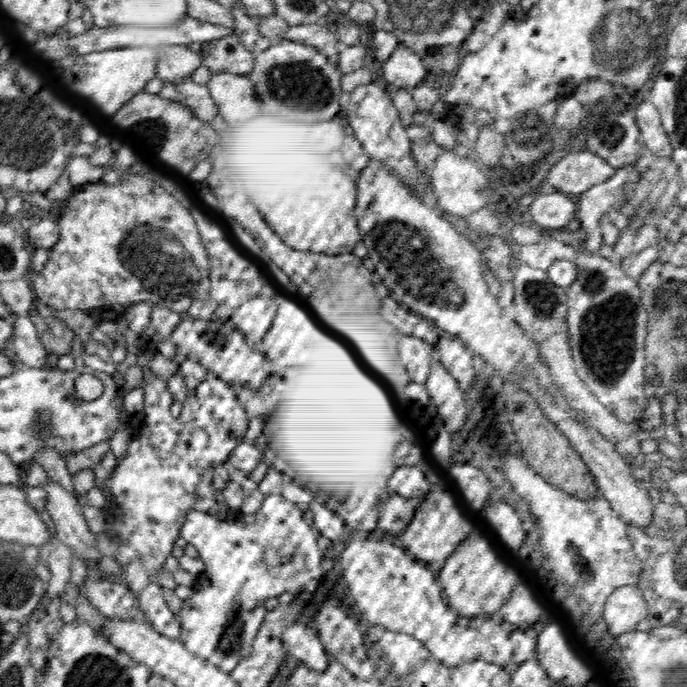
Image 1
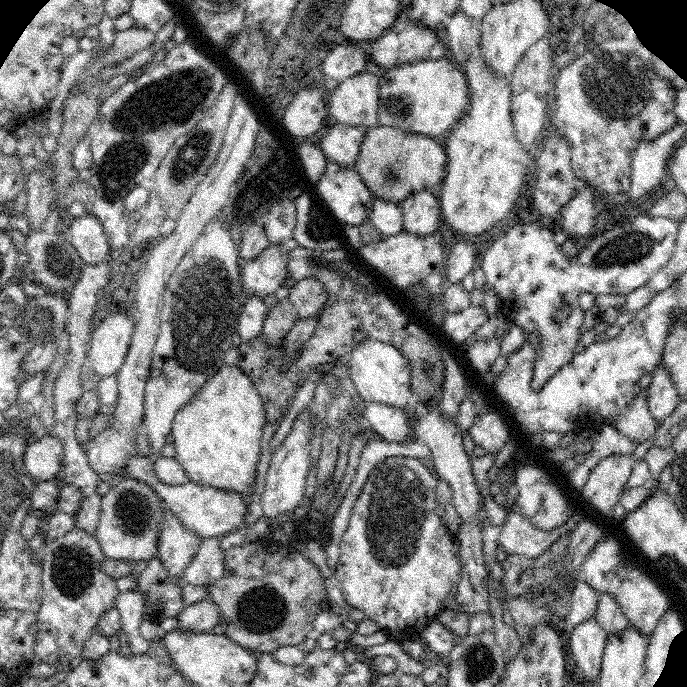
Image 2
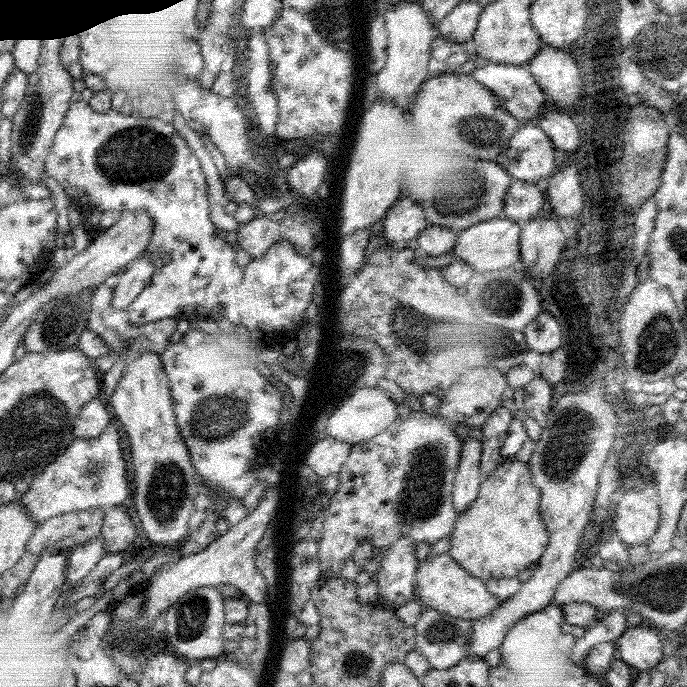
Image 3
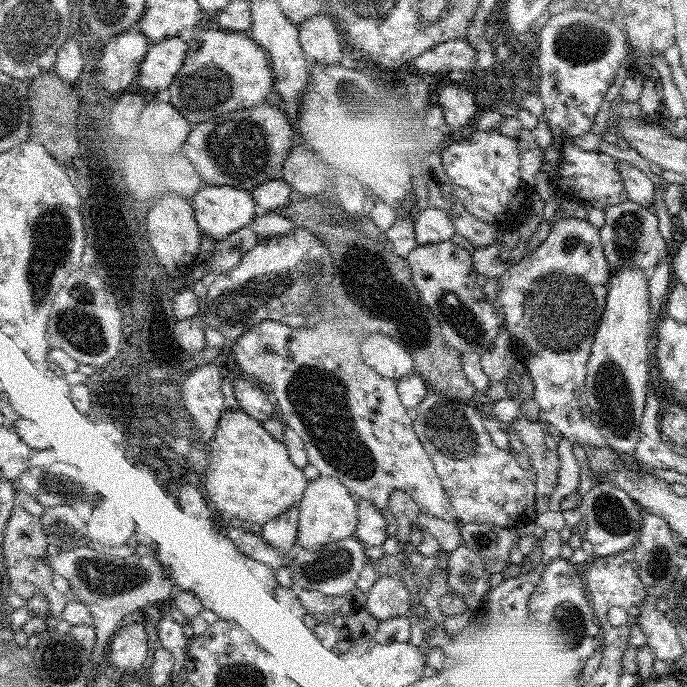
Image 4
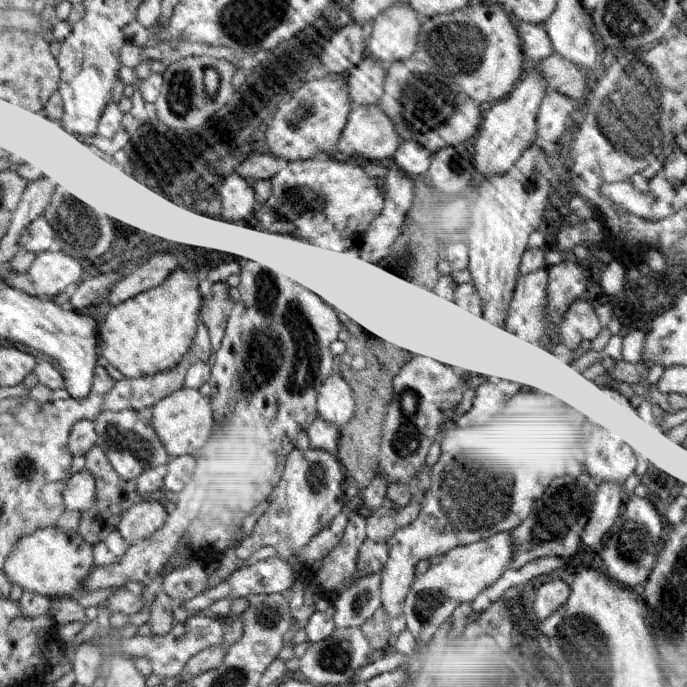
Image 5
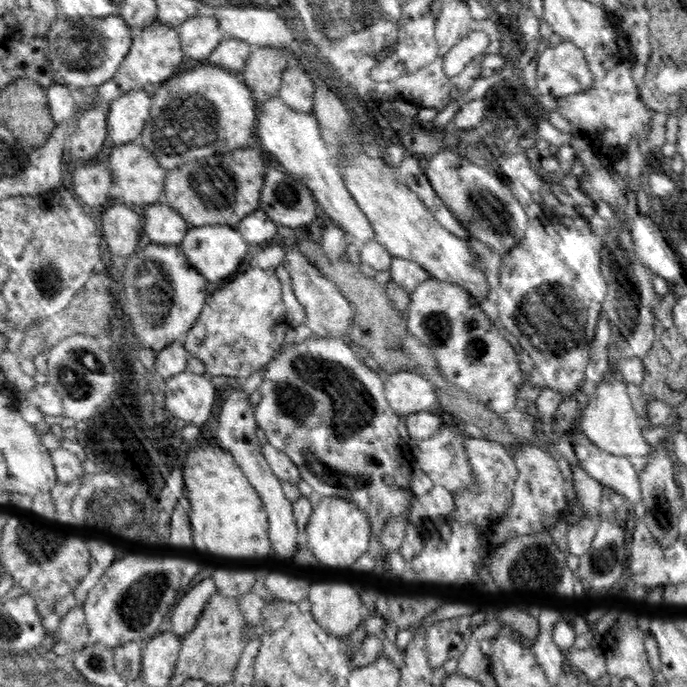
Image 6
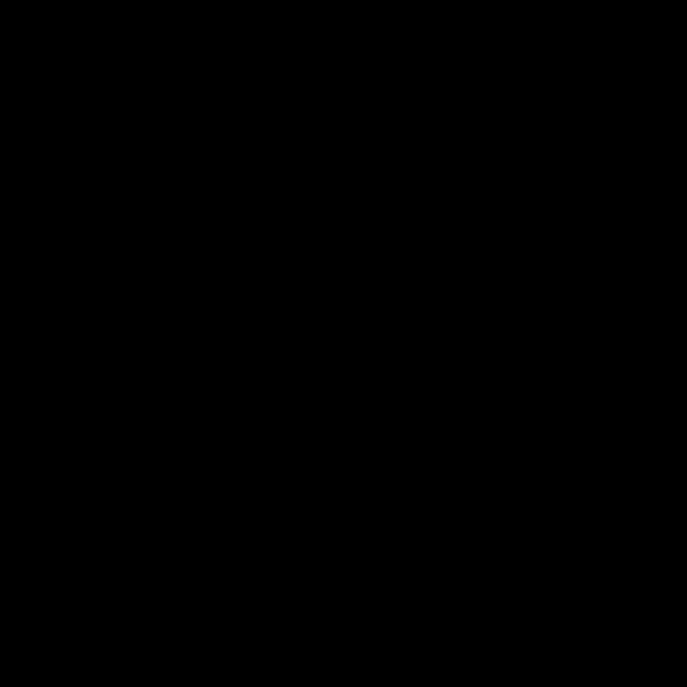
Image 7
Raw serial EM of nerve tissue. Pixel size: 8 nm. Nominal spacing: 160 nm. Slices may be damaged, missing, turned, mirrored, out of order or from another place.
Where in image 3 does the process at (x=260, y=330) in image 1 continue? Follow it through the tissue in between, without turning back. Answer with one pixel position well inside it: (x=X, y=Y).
(x=324, y=458)

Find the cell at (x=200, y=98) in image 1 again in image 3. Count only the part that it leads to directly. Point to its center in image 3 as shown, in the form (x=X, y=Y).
(x=441, y=641)

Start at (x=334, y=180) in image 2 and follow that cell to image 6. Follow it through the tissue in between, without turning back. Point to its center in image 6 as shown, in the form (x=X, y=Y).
(x=217, y=251)

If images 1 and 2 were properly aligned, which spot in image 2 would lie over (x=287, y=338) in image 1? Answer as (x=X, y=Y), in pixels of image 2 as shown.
(x=378, y=371)

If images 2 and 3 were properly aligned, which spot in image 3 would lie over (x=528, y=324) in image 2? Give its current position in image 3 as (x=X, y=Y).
(x=306, y=263)

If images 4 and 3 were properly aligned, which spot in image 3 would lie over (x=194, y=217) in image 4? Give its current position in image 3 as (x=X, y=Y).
(x=522, y=255)

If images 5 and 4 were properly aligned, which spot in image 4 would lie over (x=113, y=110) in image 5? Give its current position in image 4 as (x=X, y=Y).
(x=31, y=426)

